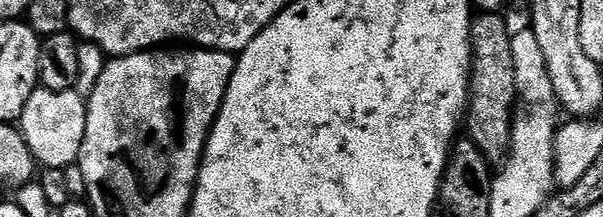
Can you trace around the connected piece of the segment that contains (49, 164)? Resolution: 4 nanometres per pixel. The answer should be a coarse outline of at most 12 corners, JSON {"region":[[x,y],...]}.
{"region":[[39,87],[19,128],[46,169],[78,164],[87,101]]}

